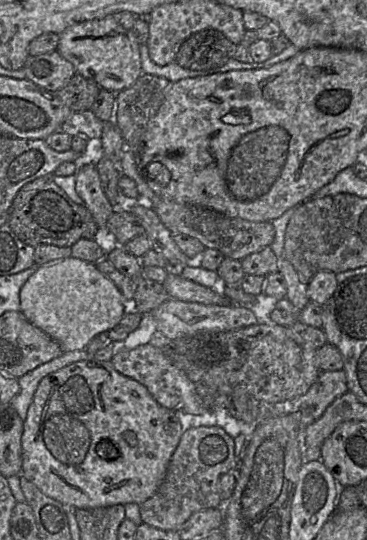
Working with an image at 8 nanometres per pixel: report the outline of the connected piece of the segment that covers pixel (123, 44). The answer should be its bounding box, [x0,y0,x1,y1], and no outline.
[57,16,143,94]

